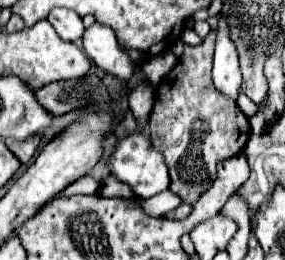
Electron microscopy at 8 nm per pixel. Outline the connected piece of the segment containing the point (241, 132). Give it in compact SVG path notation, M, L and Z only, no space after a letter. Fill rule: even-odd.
M212 32L204 38L202 46L184 46L184 52L178 64L164 78L164 82L156 86L154 110L148 122L148 136L152 140L152 146L164 154L166 166L170 170L170 190L190 204L194 204L200 192L206 190L210 182L216 178L216 162L240 154L242 146L250 138L248 118L238 110L234 102L228 102L212 84L210 70L212 70L212 60L214 60L214 42L216 42L216 34Z

